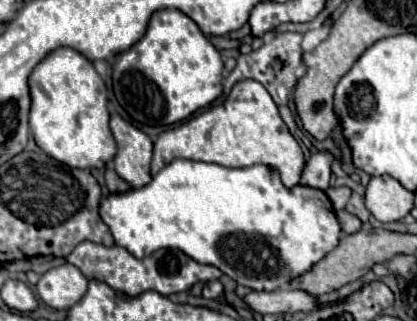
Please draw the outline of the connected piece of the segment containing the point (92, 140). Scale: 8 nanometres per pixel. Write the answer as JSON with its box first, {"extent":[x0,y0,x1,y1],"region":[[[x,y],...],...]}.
{"extent":[30,48,116,168],"region":[[[74,48],[50,52],[30,76],[30,94],[30,130],[46,154],[70,168],[104,168],[114,158],[116,142],[108,126],[108,92],[88,58]]]}

